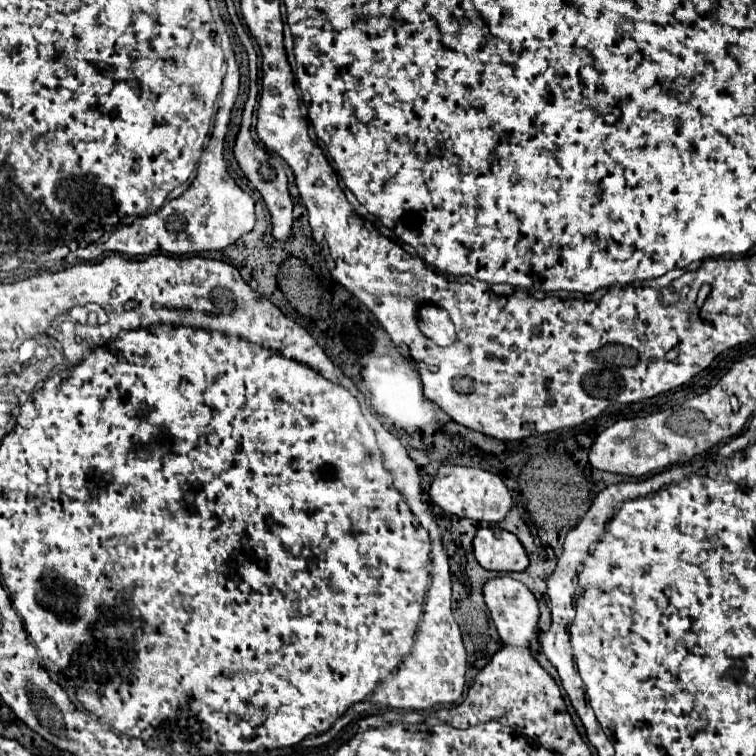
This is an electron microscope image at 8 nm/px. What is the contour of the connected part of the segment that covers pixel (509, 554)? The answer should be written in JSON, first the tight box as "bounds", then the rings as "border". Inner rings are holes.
{"bounds":[473,526,529,572],"border":[[[481,526],[473,538],[473,552],[485,570],[523,572],[529,566],[523,544],[499,526]]]}

